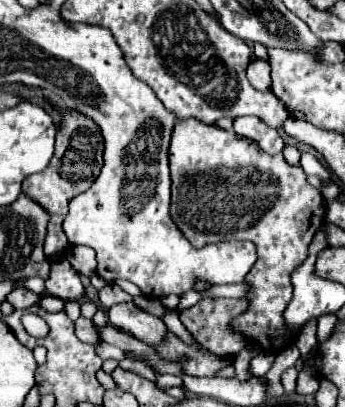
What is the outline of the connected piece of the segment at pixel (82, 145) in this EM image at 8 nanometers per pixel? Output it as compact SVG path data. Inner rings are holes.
M55 105L55 109L63 117L63 121L59 125L59 131L57 131L55 161L51 161L45 171L29 175L23 181L23 193L27 193L33 201L37 201L41 207L45 207L51 215L51 221L49 221L49 227L47 227L49 231L47 231L47 239L45 239L47 257L51 257L53 253L63 253L65 249L69 249L67 237L61 229L61 223L67 215L67 203L75 195L87 191L93 185L93 181L97 179L97 175L101 171L101 165L103 165L103 137L101 137L101 131L99 131L97 123L93 123L89 117L85 117L77 111L69 111L69 109L63 109L63 107L57 107L57 105Z

